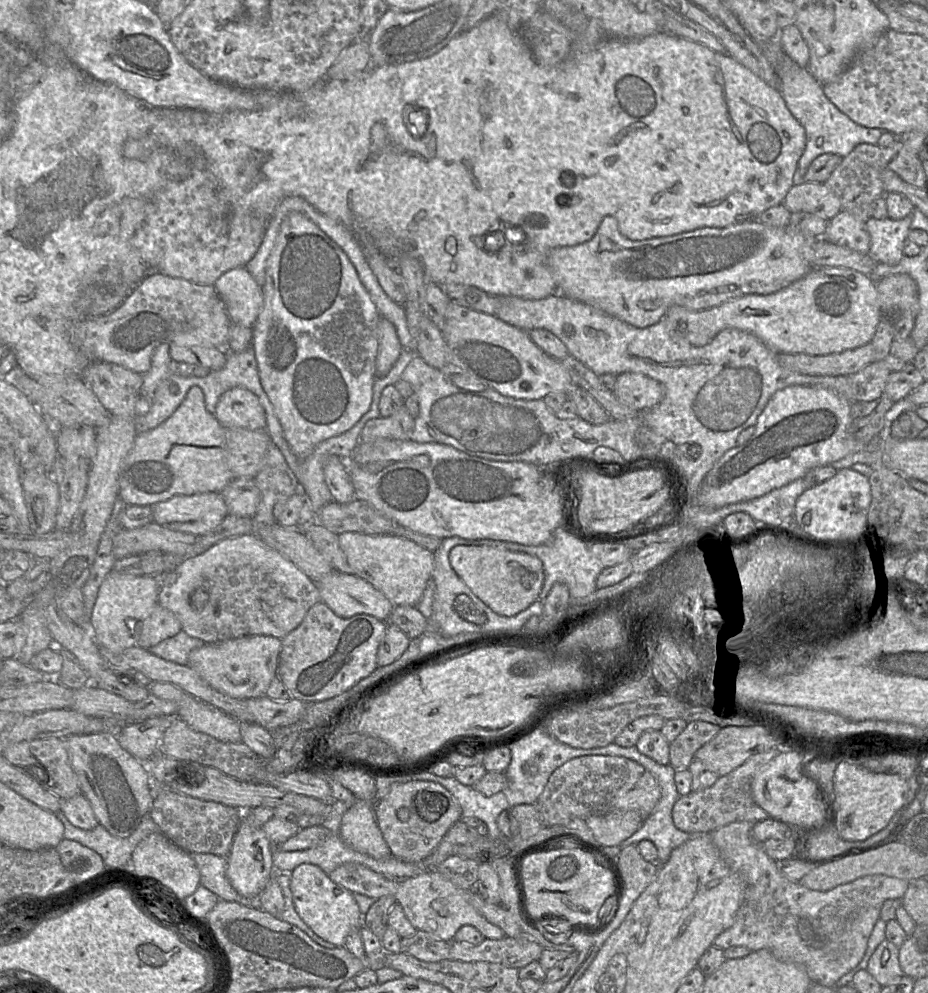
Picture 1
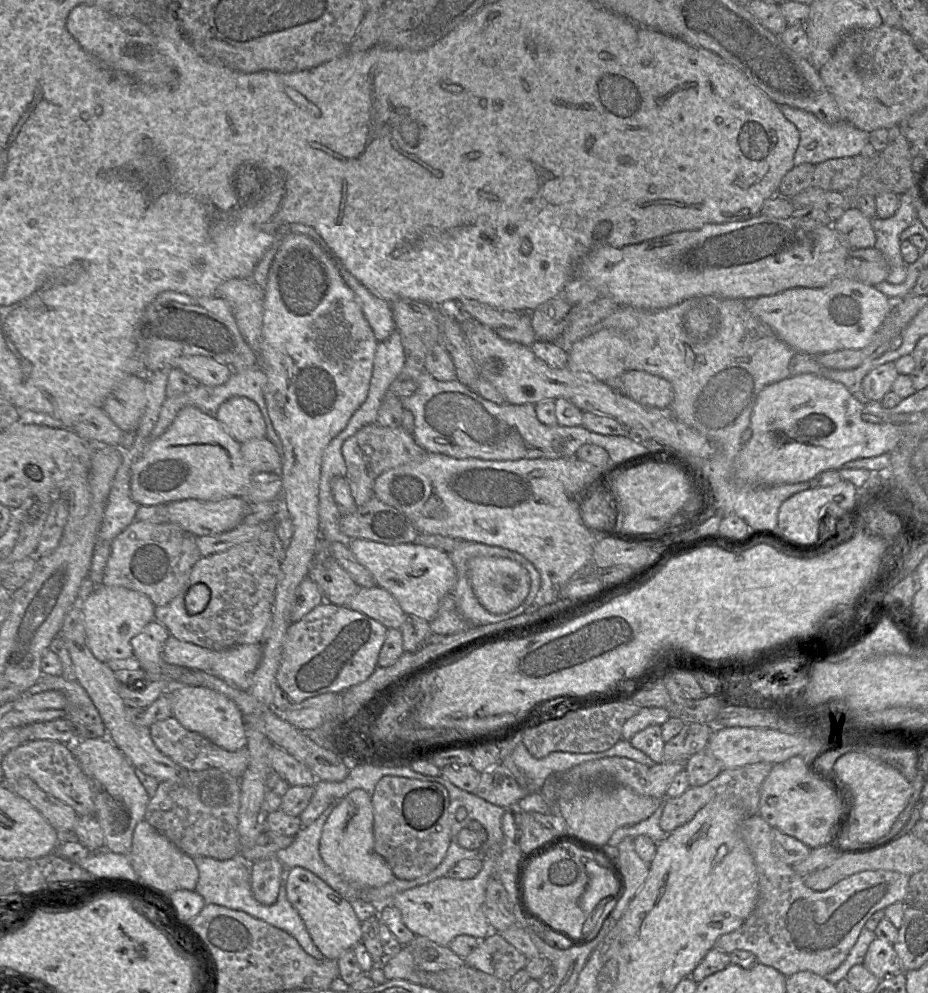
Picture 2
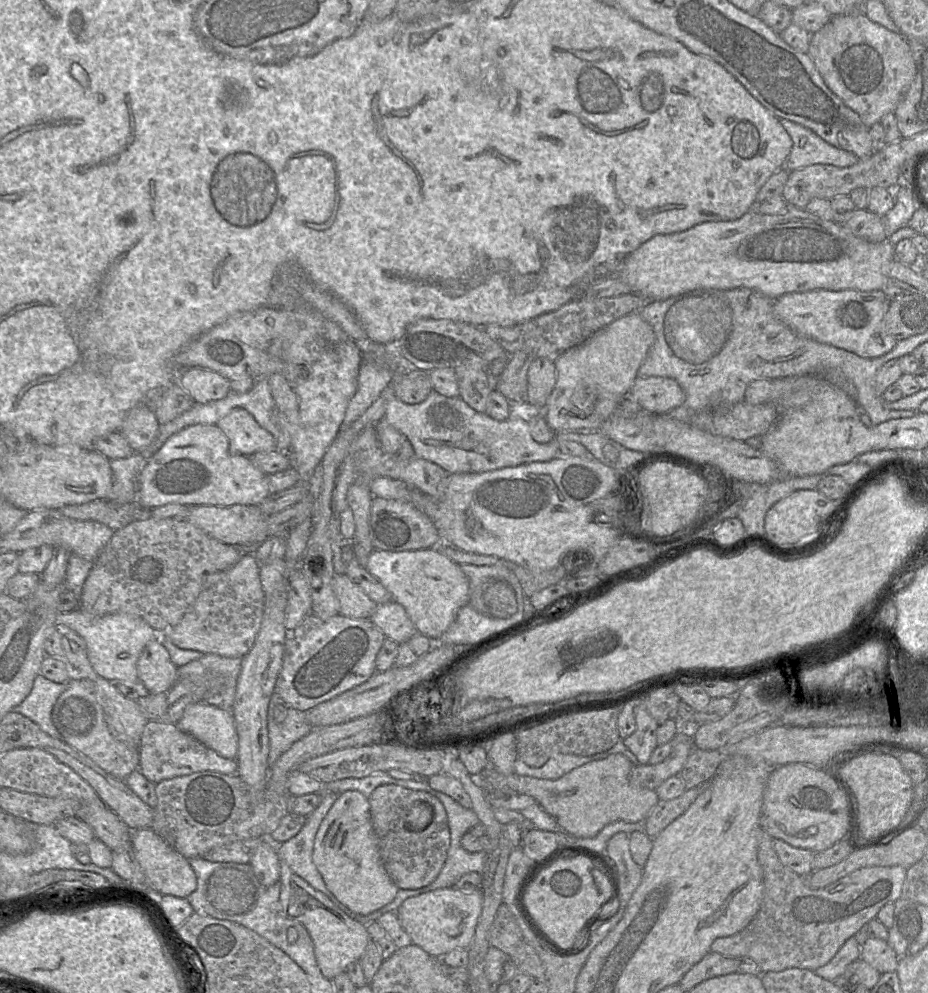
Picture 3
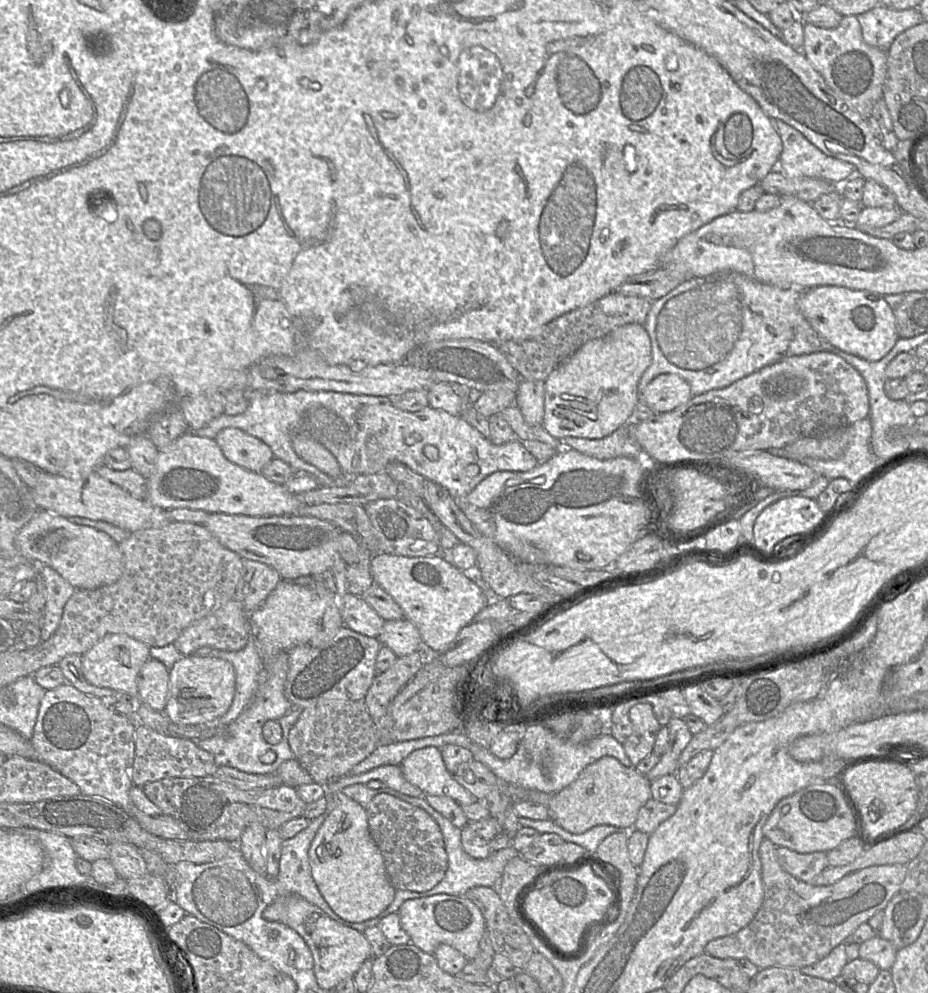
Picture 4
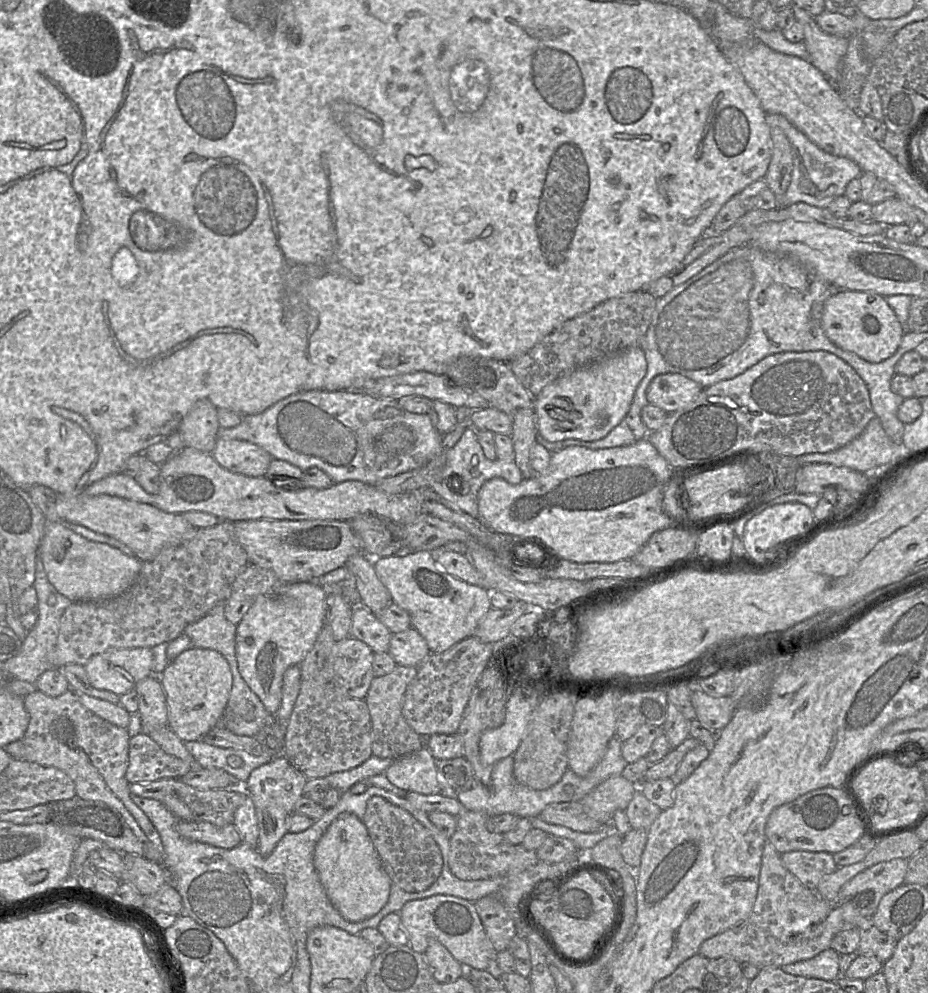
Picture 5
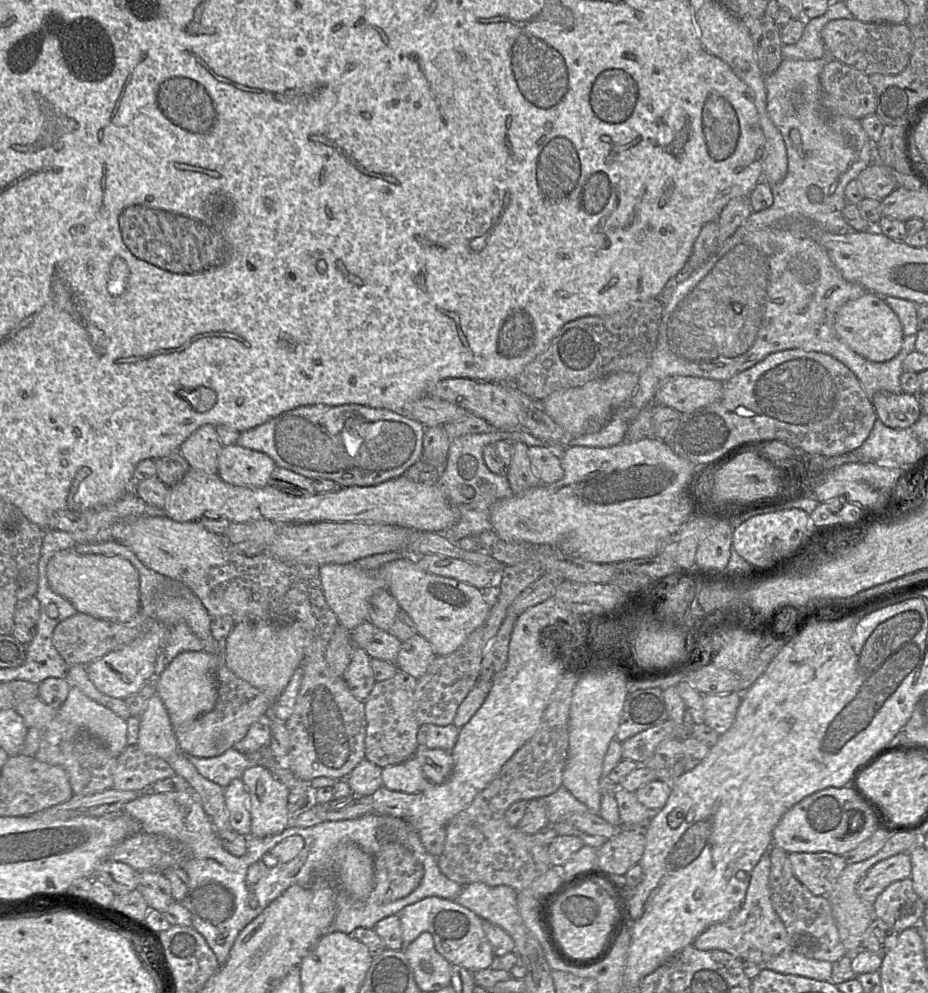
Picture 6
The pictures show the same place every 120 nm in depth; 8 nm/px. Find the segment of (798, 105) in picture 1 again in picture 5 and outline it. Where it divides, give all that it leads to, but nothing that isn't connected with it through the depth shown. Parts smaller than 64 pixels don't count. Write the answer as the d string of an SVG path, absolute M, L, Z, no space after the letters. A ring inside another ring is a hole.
M766 114L766 122L768 124L773 124L780 127L786 135L792 148L793 167L790 183L786 192L781 197L778 197L776 208L784 208L798 202L803 202L819 208L827 208L827 206L833 199L838 196L844 195L845 188L852 179L859 178L859 176L863 173L860 167L852 160L845 157L832 155L819 148L816 144L810 141L805 134L803 134L799 129L797 129L793 124L791 124L783 115L771 114L770 116L768 116L768 114ZM825 168L830 169L830 174L827 176L824 175Z

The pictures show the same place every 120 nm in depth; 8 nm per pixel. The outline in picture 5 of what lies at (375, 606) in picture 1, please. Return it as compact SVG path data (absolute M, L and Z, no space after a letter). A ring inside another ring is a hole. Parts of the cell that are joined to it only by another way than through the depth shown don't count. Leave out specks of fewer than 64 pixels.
M410 627L392 634L389 653L397 665L419 667L431 652L423 636Z

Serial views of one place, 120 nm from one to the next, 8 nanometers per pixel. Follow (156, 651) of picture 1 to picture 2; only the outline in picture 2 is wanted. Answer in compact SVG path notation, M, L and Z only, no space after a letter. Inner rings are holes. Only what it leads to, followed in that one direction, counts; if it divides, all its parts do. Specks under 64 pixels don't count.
M172 635L166 639L162 651L164 663L205 672L210 672L210 655L211 650Z

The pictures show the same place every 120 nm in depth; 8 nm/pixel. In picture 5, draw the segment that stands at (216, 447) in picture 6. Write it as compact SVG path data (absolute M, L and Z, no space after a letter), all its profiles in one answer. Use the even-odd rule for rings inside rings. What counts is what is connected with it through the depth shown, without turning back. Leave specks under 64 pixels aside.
M209 399L196 402L178 429L185 446L212 453L220 427L217 415L218 409Z

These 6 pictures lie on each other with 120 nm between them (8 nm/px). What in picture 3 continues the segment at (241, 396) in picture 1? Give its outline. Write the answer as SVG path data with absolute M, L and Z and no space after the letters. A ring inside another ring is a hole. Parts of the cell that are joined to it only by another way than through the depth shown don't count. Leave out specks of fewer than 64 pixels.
M234 408L217 423L228 437L230 446L238 454L252 456L257 452L277 449L273 435L261 427L244 408Z

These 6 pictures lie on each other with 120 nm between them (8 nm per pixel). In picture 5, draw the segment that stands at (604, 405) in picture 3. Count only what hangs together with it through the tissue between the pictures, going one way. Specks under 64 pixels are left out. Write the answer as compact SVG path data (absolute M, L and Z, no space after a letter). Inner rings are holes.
M635 346L562 375L546 385L535 398L538 434L550 442L567 439L596 441L605 437L628 413L636 388L646 371L645 352L641 346Z

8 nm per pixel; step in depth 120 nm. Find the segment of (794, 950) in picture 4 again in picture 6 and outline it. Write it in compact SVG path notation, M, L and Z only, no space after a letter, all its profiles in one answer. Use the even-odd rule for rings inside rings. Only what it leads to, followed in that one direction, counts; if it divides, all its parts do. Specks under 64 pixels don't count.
M767 852L762 855L752 871L740 909L726 922L714 924L704 930L692 945L703 951L725 951L742 961L750 961L760 966L784 951L791 951L790 937L772 905L769 887L770 870L771 861ZM899 853L873 865L857 886L857 895L873 906L876 898L890 884L911 877L912 865L909 853Z

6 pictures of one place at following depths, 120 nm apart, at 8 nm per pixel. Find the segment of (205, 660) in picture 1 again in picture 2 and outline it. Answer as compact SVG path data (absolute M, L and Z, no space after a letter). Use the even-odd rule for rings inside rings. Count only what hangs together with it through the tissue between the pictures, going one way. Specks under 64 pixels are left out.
M261 643L240 644L220 651L211 650L210 673L235 688L248 690L261 656Z

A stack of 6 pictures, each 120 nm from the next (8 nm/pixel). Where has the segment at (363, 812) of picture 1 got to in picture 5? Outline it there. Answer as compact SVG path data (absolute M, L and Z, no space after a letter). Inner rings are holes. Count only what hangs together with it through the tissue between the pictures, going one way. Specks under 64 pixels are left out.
M342 813L331 823L315 847L313 863L328 899L345 920L369 919L386 905L392 882L383 869L365 823L355 814Z

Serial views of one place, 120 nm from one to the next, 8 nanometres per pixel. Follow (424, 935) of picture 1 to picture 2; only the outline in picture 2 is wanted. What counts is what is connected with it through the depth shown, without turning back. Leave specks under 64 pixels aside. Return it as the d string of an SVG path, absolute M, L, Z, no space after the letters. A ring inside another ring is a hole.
M416 935L408 945L403 946L408 946L415 964L421 971L436 973L465 965L464 959L456 955L449 946L440 946L423 936Z

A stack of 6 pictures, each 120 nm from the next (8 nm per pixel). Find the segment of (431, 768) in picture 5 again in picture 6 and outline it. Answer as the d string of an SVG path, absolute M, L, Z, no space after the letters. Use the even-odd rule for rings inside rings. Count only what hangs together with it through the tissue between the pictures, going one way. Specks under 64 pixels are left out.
M414 757L383 768L382 781L388 790L409 794L422 792L431 783Z

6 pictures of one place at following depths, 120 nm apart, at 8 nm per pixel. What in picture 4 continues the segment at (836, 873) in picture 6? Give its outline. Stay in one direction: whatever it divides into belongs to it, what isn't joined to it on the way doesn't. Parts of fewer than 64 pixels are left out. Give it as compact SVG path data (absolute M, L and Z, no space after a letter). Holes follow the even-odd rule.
M777 846L777 859L781 867L798 880L812 884L814 879L828 867L827 852L798 853Z

